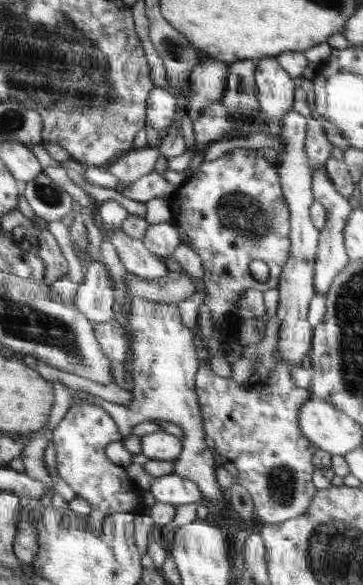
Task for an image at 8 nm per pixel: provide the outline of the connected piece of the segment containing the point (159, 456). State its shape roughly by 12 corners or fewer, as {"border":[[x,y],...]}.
{"border":[[163,429],[141,437],[150,460],[179,457],[183,440]]}

